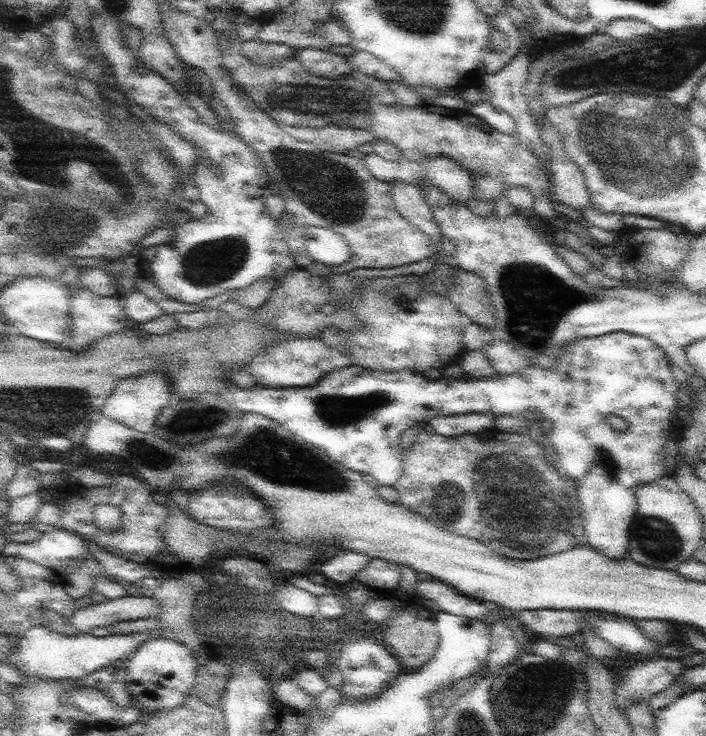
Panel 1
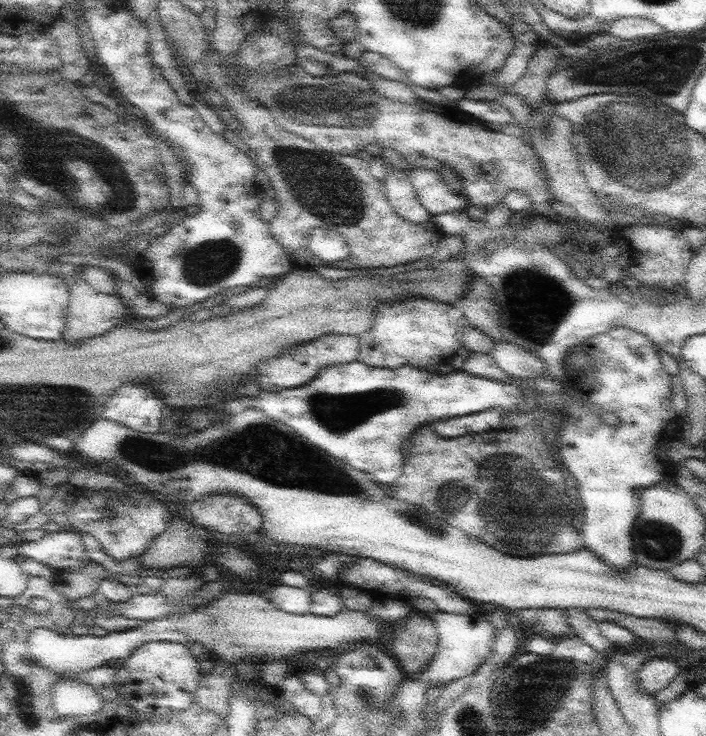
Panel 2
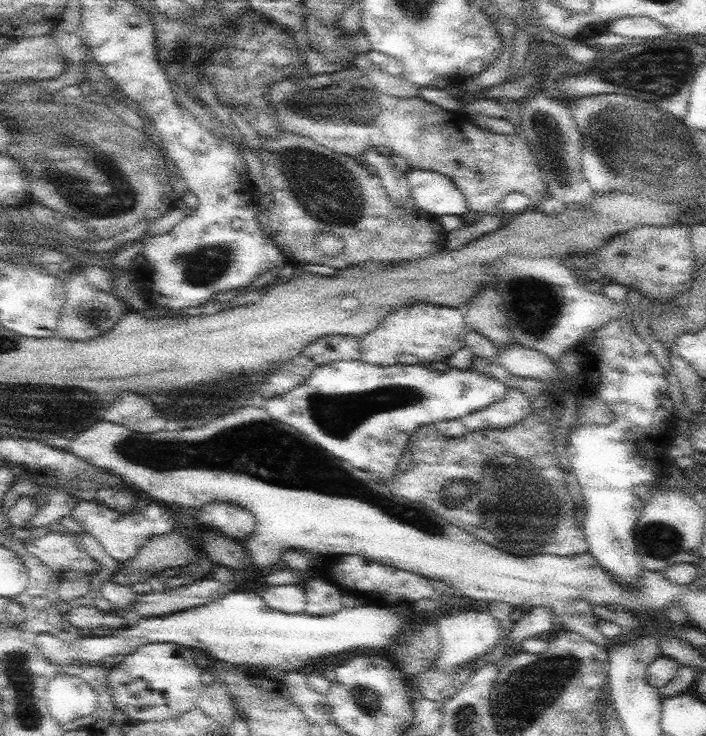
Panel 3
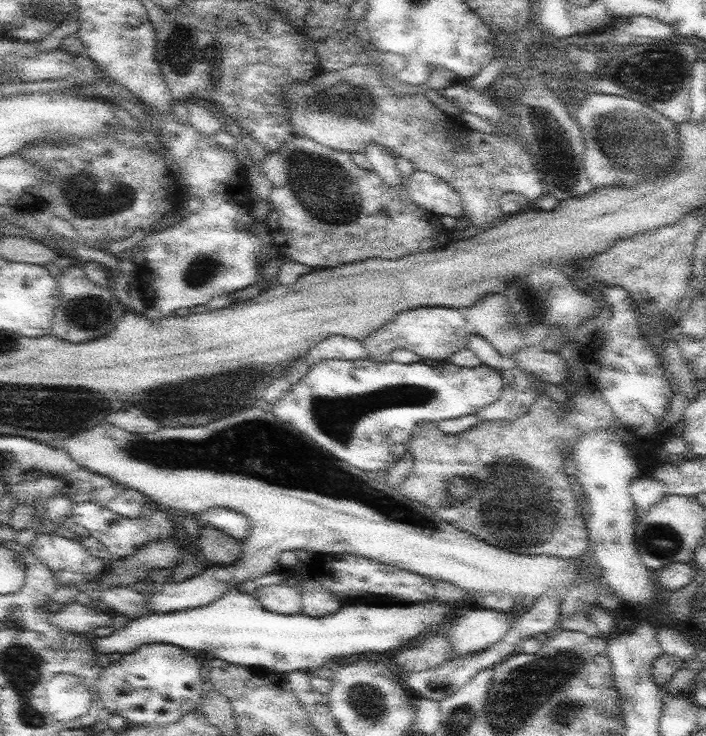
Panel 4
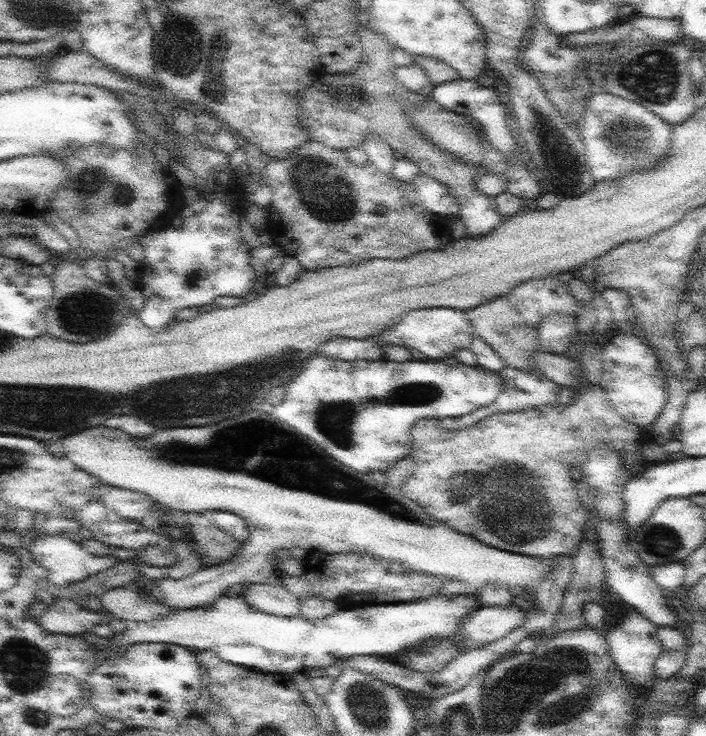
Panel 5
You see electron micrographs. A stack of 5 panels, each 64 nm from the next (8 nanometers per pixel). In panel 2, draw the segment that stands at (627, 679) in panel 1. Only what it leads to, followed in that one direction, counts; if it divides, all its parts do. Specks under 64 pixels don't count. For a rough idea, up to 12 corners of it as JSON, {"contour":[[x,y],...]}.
{"contour":[[654,657],[638,672],[638,688],[650,696],[680,674],[674,660]]}

